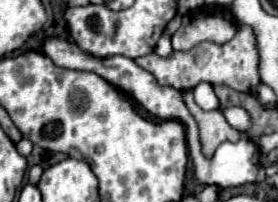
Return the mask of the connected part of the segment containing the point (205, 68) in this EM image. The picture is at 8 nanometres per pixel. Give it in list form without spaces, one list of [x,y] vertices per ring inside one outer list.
[[[238,26],[236,36],[226,44],[202,42],[188,52],[172,52],[168,58],[160,58],[158,54],[148,54],[136,60],[138,66],[154,74],[160,86],[170,86],[176,90],[194,88],[200,82],[208,82],[212,86],[228,86],[238,92],[254,92],[260,84],[258,76],[258,46],[252,28]]]

